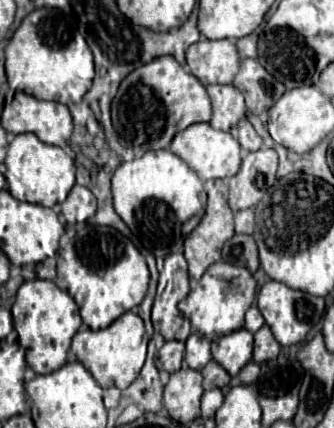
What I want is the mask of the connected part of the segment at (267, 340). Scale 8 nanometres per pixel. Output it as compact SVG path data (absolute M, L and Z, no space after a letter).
M262 326L254 334L254 362L262 363L276 358L280 352L280 344L272 336L268 326Z

